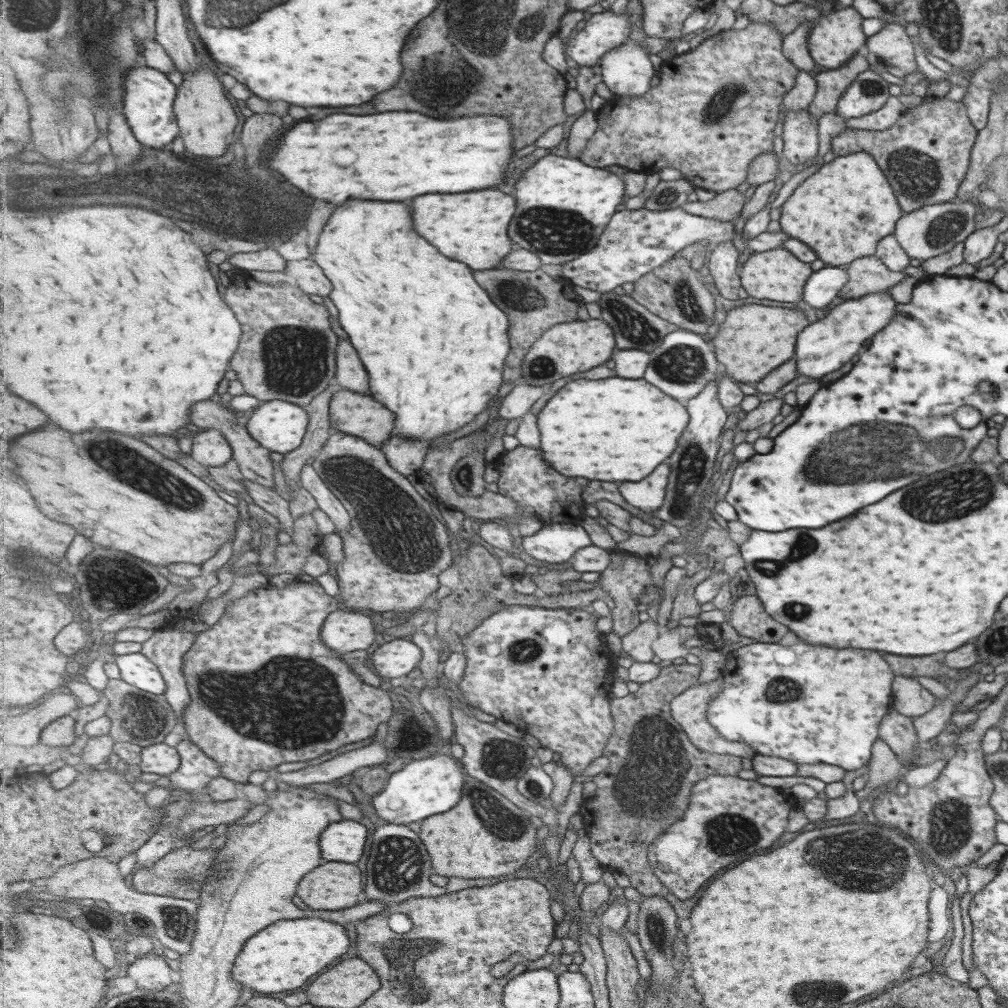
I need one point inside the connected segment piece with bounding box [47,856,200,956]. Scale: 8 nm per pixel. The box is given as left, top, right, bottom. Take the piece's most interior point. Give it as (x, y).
(174, 920)

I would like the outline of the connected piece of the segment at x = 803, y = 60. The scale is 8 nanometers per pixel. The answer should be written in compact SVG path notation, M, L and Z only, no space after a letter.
M814 20L800 24L793 32L786 34L783 39L785 57L795 68L810 72L815 68L814 60L809 56L806 38Z

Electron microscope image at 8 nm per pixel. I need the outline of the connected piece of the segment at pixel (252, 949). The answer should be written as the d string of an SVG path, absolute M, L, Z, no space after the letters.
M303 918L303 920L283 920L275 926L265 928L253 939L250 939L243 947L238 956L238 962L234 968L234 979L238 980L245 988L250 988L254 994L262 992L265 996L277 996L280 994L291 993L297 988L309 985L311 978L317 978L329 964L339 960L343 954L347 954L351 948L349 934L343 925L321 918Z

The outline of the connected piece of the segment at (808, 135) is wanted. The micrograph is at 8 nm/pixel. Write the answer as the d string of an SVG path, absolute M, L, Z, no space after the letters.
M807 107L784 111L781 121L782 156L803 168L803 163L817 154L817 120L809 116Z

